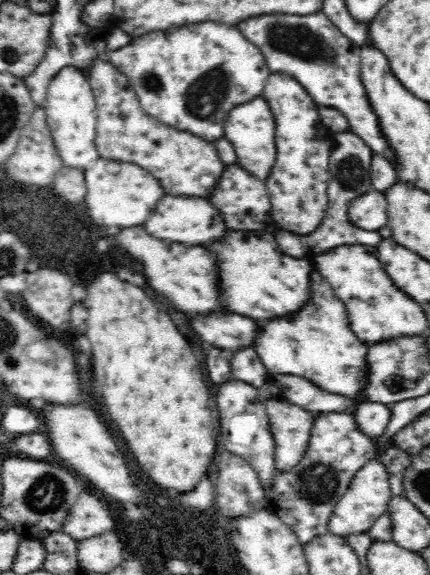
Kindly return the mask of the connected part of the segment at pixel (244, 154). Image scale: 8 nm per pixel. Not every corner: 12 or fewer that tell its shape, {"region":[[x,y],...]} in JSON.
{"region":[[264,98],[240,104],[224,136],[238,164],[267,178],[276,160],[274,116]]}

